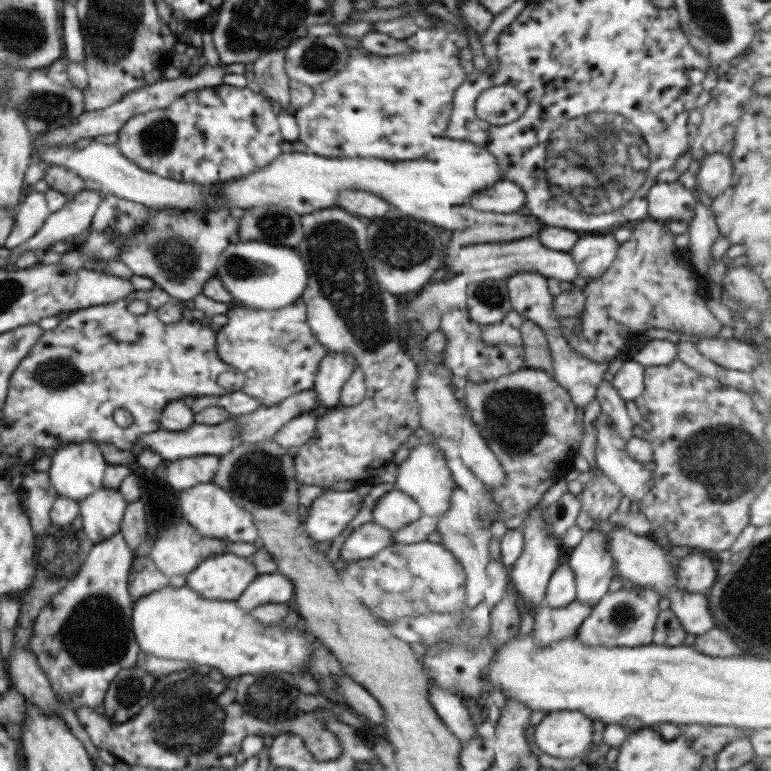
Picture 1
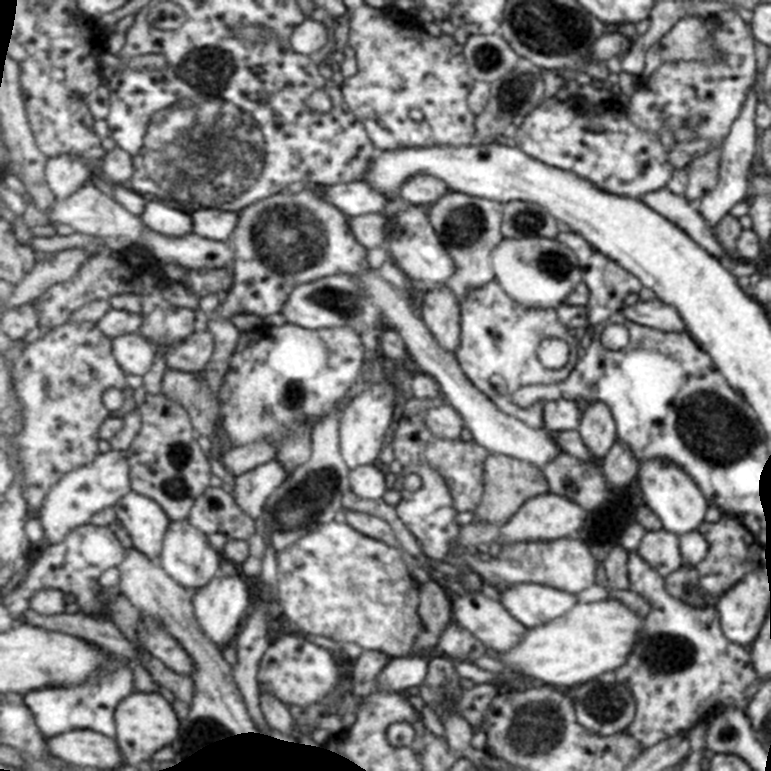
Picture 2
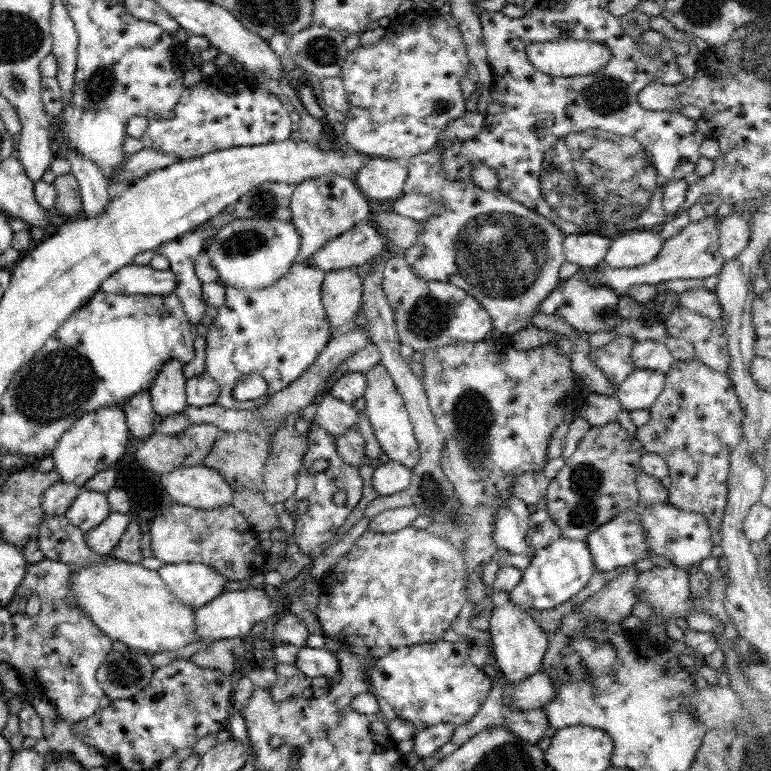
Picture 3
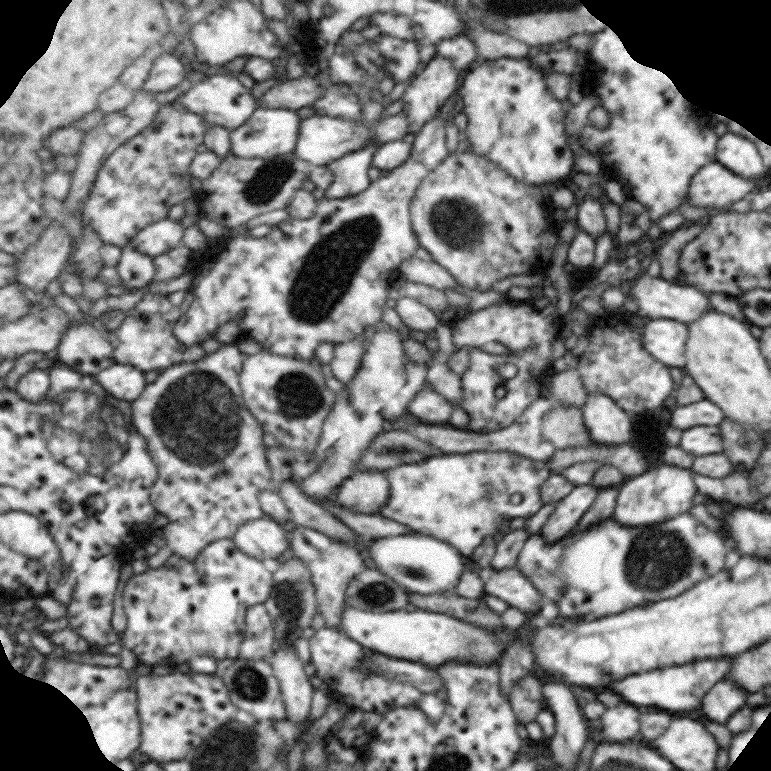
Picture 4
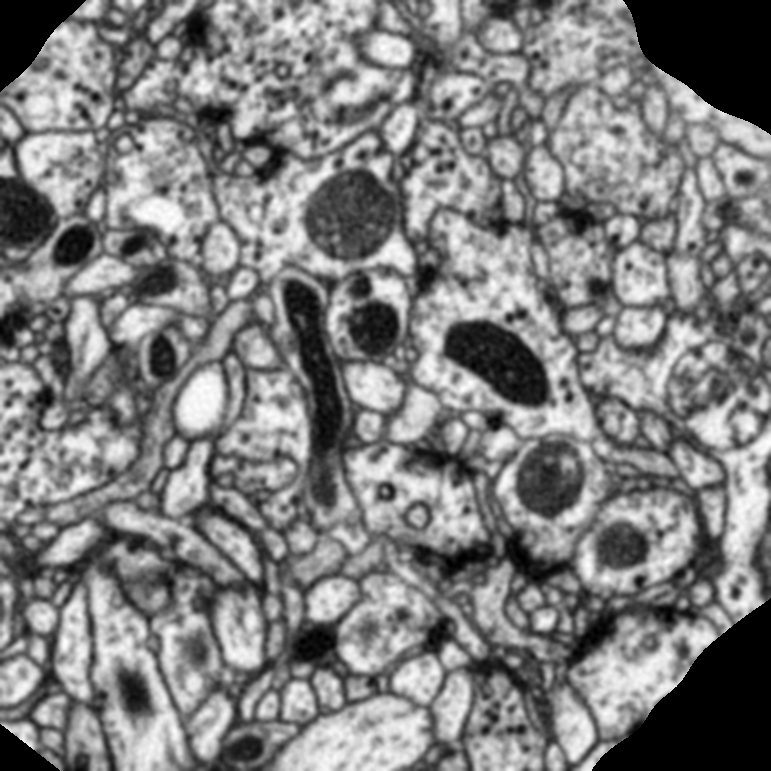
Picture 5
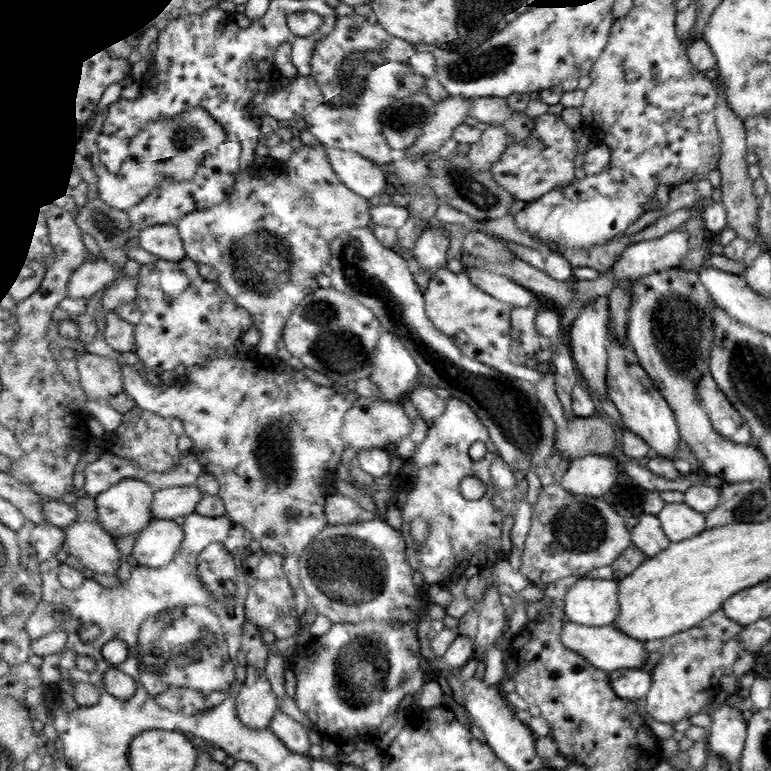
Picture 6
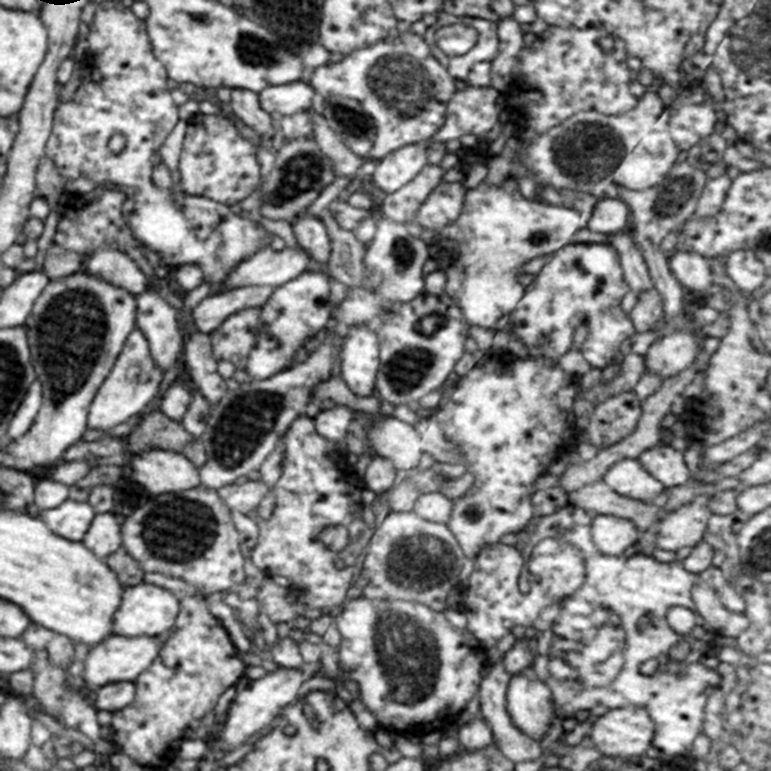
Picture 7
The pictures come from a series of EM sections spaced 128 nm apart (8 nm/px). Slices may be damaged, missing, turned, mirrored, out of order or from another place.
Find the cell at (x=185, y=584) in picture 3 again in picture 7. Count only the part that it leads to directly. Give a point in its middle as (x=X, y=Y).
(x=144, y=610)

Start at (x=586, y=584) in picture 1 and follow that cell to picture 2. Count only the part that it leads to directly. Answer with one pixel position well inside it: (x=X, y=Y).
(x=146, y=522)

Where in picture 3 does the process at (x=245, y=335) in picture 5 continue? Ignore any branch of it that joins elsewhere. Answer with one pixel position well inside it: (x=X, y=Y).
(x=341, y=290)

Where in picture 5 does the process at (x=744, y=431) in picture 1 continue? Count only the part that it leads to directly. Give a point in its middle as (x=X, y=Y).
(x=607, y=155)

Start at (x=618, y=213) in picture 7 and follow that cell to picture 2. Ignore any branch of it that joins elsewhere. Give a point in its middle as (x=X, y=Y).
(x=207, y=223)

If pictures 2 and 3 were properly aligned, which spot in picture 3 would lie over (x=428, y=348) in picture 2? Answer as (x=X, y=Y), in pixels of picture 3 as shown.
(x=348, y=342)

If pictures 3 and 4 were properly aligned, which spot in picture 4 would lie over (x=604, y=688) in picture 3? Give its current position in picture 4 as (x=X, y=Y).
(x=378, y=18)

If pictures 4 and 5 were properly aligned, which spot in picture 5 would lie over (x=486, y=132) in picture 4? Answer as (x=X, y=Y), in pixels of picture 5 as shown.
(x=634, y=508)

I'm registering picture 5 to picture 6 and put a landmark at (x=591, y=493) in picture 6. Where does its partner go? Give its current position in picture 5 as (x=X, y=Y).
(x=334, y=611)

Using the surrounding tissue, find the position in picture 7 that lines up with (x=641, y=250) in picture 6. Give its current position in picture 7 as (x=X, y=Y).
(x=108, y=253)

